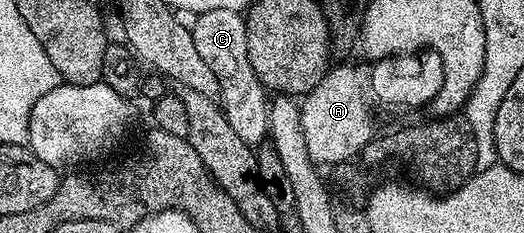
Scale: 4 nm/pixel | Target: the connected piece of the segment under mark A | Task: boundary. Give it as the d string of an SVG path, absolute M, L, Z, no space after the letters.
M350 63L329 68L324 78L299 102L302 135L306 135L306 151L318 167L335 167L343 161L359 158L364 148L377 136L372 105L364 101L364 73Z

